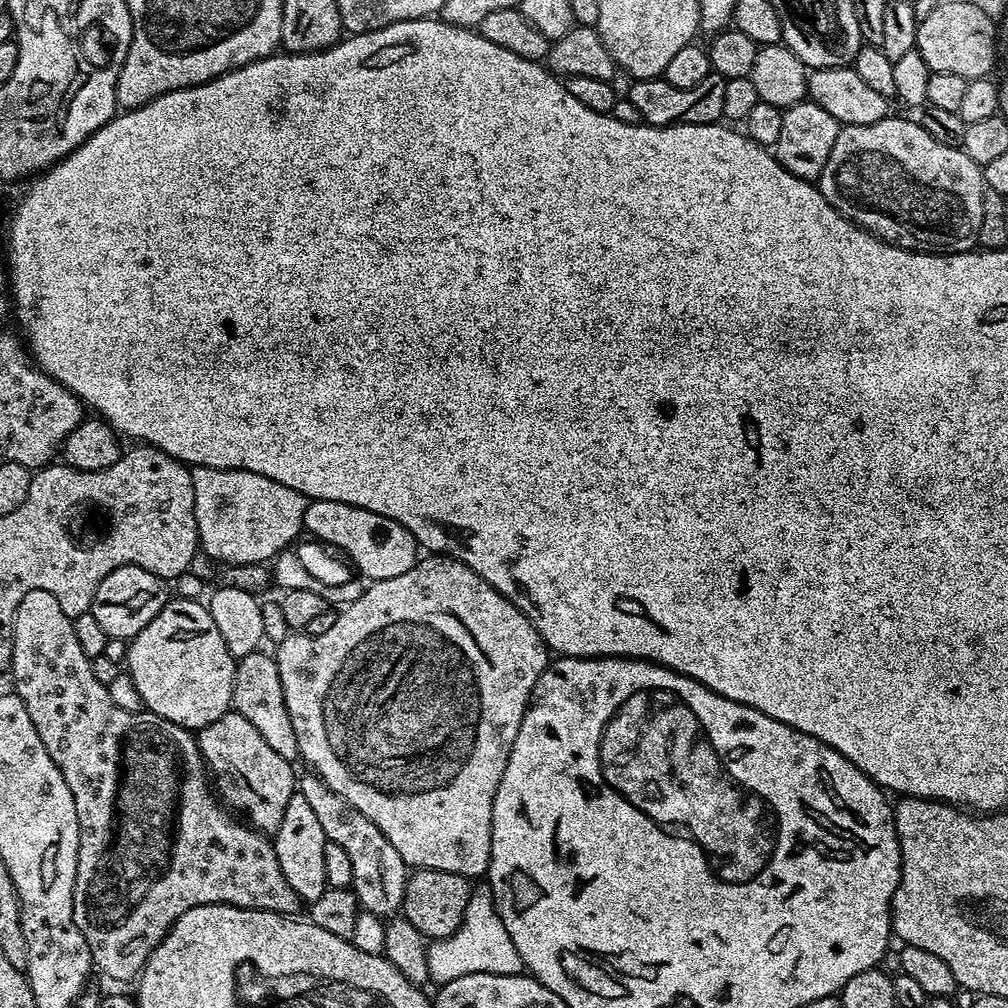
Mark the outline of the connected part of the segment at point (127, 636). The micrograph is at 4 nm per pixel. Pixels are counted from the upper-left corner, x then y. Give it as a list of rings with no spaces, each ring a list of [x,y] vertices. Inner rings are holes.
[[[133,564],[122,566],[106,574],[106,578],[102,578],[94,594],[91,612],[94,618],[98,618],[102,630],[106,630],[109,638],[128,642],[155,618],[162,610],[162,606],[168,604],[170,599],[168,588],[165,580],[161,576],[150,574],[150,570],[142,570]]]

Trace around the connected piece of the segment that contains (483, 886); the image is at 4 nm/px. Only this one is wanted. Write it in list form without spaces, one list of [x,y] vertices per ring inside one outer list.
[[[487,882],[477,883],[473,887],[460,928],[445,940],[431,941],[427,949],[428,979],[436,986],[451,982],[454,978],[465,977],[466,974],[518,975],[525,971],[522,958],[518,958],[518,950],[514,950],[510,934],[506,934],[506,926],[502,926],[502,918],[492,900],[492,887]]]

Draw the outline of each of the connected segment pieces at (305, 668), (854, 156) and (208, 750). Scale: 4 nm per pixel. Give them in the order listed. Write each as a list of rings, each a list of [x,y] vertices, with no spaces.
[[[428,554],[425,557],[425,560],[424,557],[417,559],[416,564],[406,570],[406,574],[398,574],[398,578],[371,581],[358,602],[336,612],[334,626],[323,634],[289,634],[282,643],[275,645],[274,659],[278,678],[282,678],[282,694],[286,698],[286,710],[290,710],[290,723],[298,737],[300,760],[308,763],[312,767],[309,769],[324,780],[334,794],[346,798],[354,810],[362,810],[362,814],[366,814],[366,818],[386,834],[386,842],[402,854],[402,862],[409,869],[446,870],[446,874],[483,877],[490,862],[494,794],[498,794],[498,782],[502,782],[502,774],[506,770],[514,738],[518,738],[534,686],[544,669],[549,667],[550,649],[538,630],[534,630],[530,618],[526,618],[514,602],[498,594],[490,582],[474,574],[470,566],[461,560],[453,560],[451,556]]]
[[[890,114],[882,122],[874,122],[870,126],[843,125],[838,134],[838,142],[834,142],[834,150],[830,150],[830,158],[826,158],[826,166],[822,166],[822,174],[818,181],[820,193],[847,220],[852,220],[858,227],[878,237],[888,244],[905,248],[911,252],[971,252],[977,247],[978,226],[982,226],[982,194],[985,190],[984,170],[964,152],[963,147],[942,146],[915,119],[903,120],[896,114]]]
[[[234,710],[222,714],[222,718],[210,722],[210,726],[199,729],[196,745],[200,747],[205,769],[214,784],[216,779],[218,792],[220,787],[223,803],[239,813],[257,832],[276,833],[278,826],[282,826],[282,814],[286,814],[286,802],[290,802],[298,788],[297,773],[292,773],[293,761],[277,754],[262,739],[262,734],[254,730],[253,724]]]

